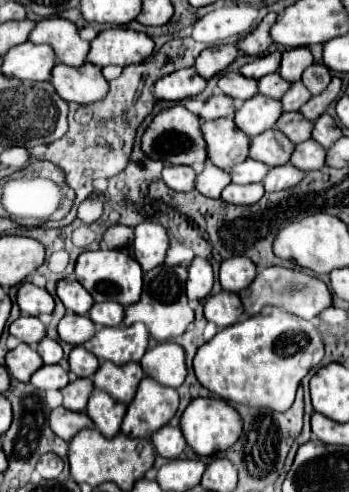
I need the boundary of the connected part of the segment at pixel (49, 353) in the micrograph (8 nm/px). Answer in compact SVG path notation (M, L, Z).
M49 337L41 339L37 351L39 351L39 355L43 357L45 363L59 363L59 361L63 359L63 349L61 349L61 345L59 345L57 341L49 339Z

